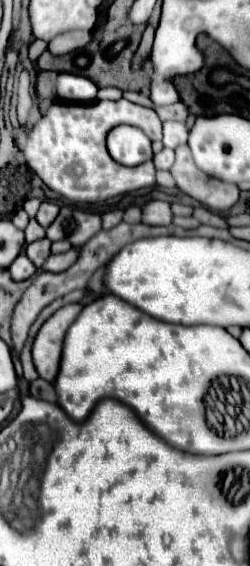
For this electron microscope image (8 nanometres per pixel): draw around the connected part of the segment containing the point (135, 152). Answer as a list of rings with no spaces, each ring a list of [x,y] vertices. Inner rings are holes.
[[[119,125],[111,129],[107,135],[107,149],[117,163],[127,167],[141,165],[153,157],[149,137],[131,125]]]

